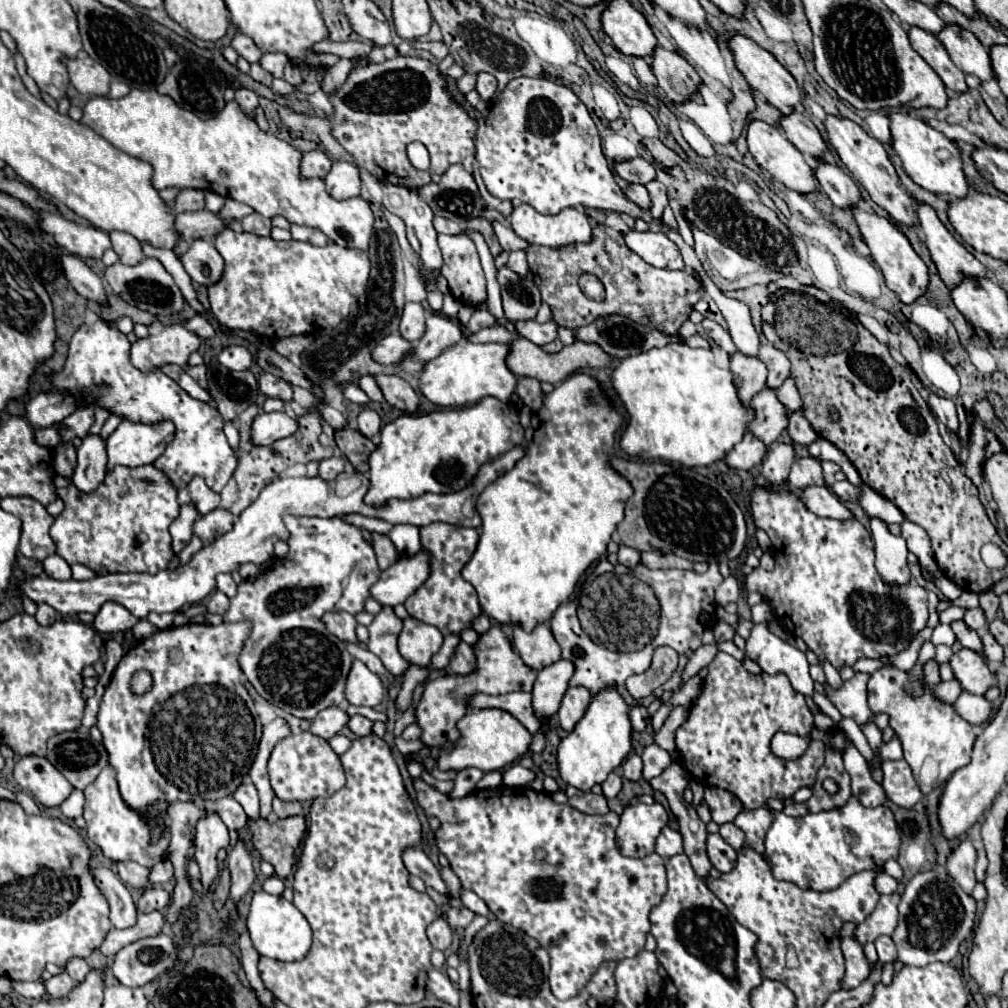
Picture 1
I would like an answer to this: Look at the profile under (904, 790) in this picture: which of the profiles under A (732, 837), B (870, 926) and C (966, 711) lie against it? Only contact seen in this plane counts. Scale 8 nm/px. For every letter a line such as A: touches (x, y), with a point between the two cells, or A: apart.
A: apart
B: apart
C: apart

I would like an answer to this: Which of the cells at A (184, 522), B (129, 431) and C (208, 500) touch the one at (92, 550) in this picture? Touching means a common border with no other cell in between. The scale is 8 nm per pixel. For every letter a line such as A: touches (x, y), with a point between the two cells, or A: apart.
A: touches (170, 532)
B: touches (130, 467)
C: touches (177, 499)

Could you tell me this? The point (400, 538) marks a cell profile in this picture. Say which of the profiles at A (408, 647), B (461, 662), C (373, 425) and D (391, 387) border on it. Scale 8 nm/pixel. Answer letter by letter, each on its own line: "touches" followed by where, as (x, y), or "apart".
A: apart
B: apart
C: apart
D: apart

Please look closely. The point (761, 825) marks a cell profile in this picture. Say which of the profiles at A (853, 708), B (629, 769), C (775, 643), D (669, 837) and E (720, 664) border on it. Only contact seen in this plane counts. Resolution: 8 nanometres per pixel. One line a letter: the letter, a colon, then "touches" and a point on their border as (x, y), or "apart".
A: apart
B: apart
C: apart
D: apart
E: touches (755, 809)

